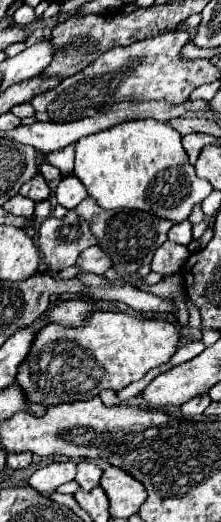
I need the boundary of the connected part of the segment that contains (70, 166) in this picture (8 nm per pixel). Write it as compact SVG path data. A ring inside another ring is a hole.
M68 146L58 152L50 152L50 154L38 154L38 160L42 160L42 158L48 160L52 166L60 168L62 172L74 170L74 146Z

